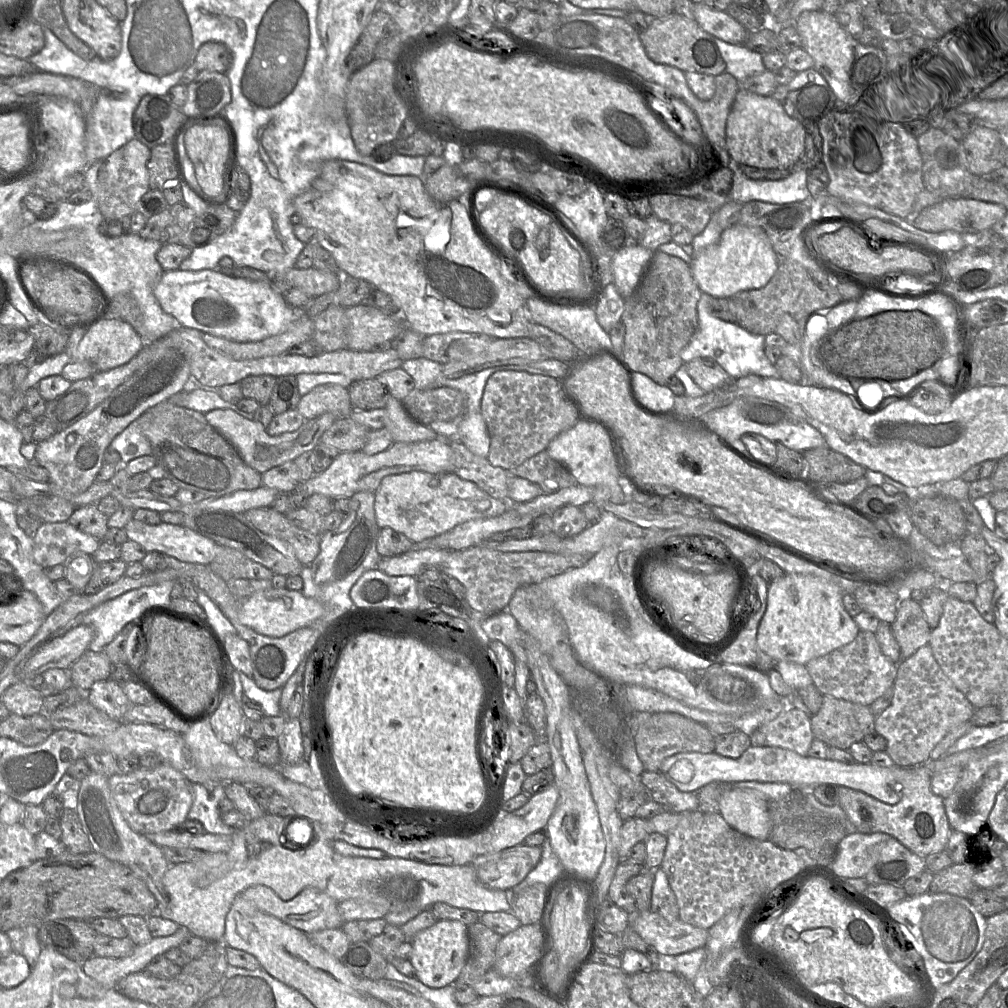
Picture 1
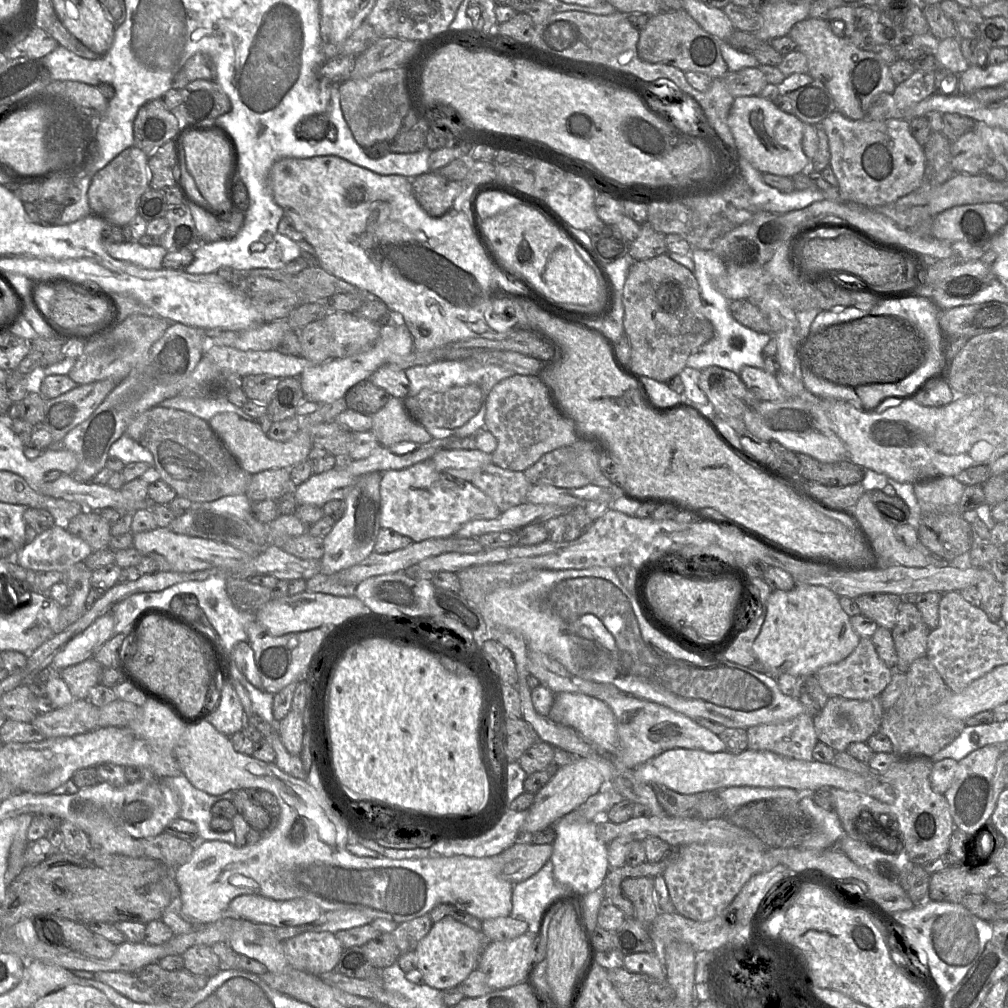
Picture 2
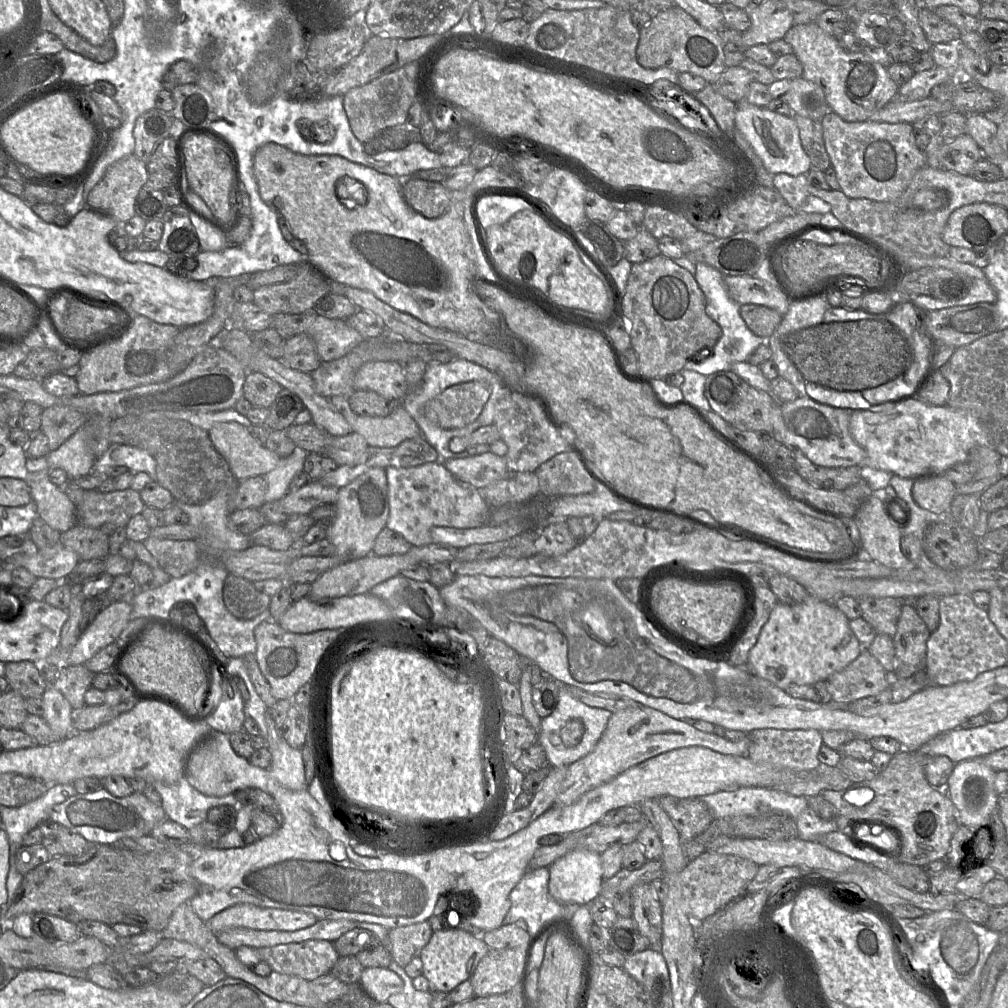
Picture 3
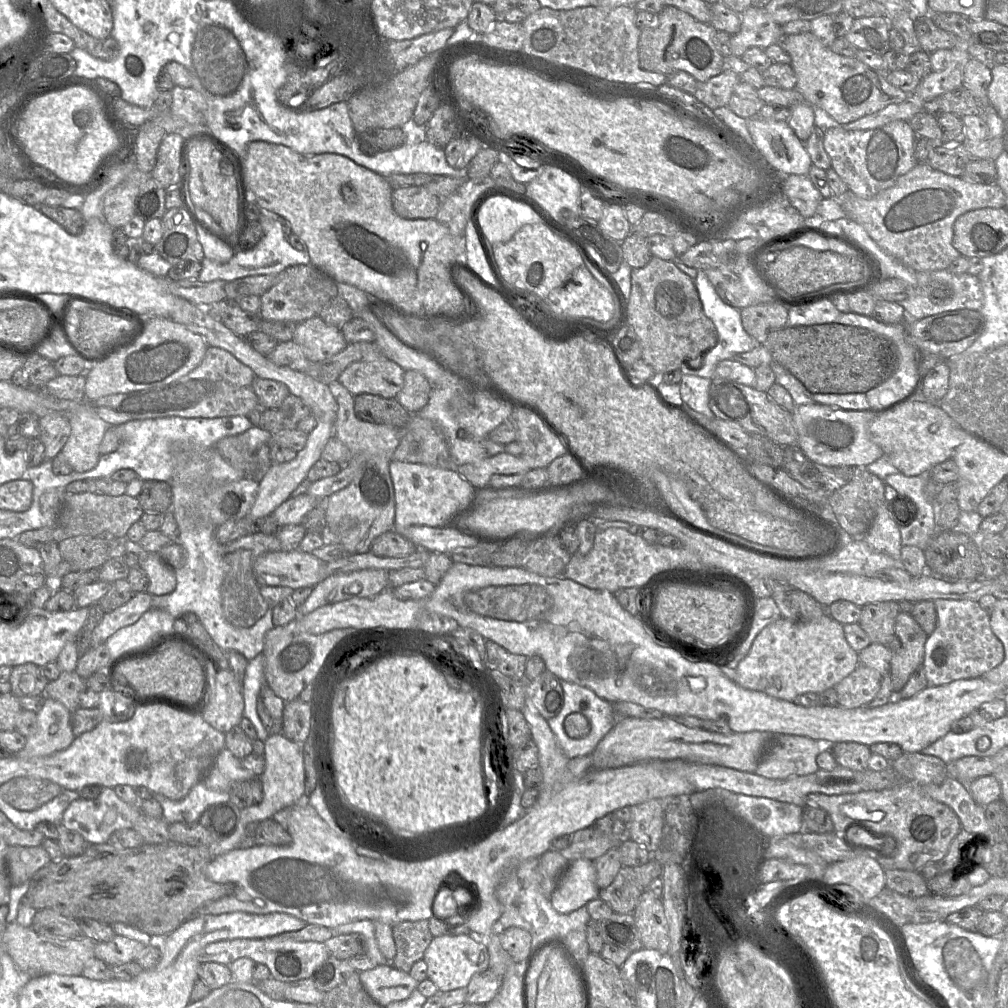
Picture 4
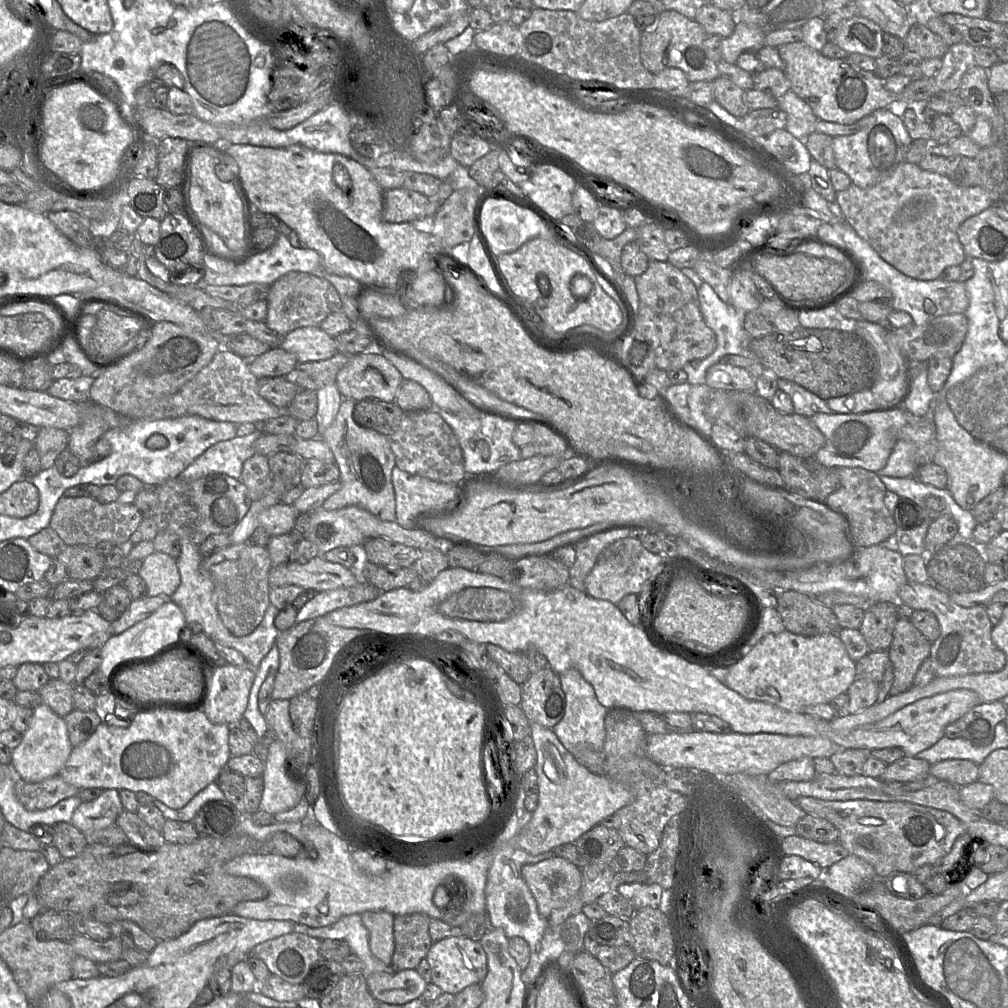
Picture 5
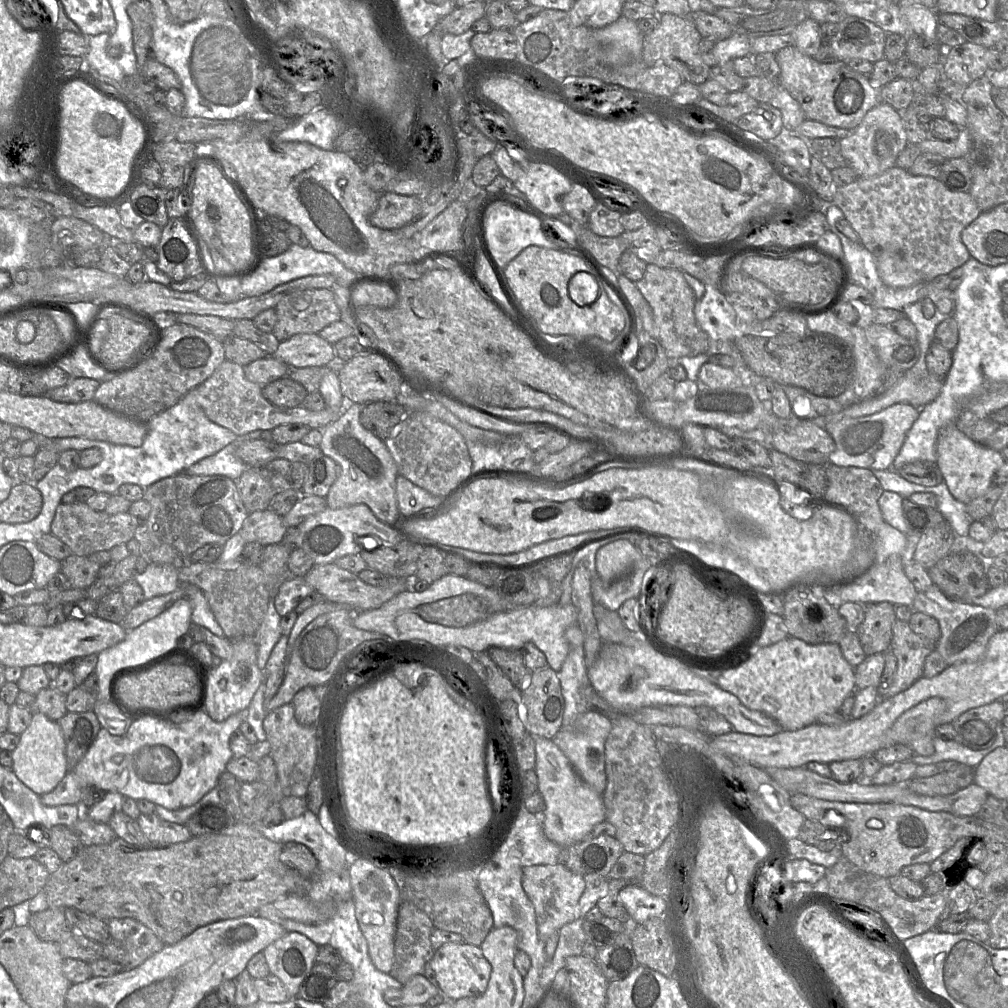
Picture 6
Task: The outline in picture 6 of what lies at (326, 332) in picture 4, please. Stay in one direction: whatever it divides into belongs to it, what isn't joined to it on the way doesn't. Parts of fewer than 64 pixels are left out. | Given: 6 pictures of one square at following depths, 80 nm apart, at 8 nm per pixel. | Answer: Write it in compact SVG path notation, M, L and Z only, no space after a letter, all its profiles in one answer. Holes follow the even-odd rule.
M318 333L296 334L281 341L272 356L297 368L332 366L336 363L335 346Z

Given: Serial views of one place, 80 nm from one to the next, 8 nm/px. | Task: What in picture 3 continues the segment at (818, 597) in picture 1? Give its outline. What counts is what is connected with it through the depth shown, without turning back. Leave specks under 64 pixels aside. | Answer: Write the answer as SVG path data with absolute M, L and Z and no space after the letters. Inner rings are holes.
M809 595L795 605L778 602L749 652L746 668L783 690L789 685L813 685L826 681L862 651L863 646L852 632L849 621L833 602L815 596Z

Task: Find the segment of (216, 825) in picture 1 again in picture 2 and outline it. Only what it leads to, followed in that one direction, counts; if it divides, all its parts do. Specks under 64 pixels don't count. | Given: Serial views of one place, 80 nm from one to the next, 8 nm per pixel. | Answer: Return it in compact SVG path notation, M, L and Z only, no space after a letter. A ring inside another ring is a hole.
M184 774L161 778L177 794L180 800L179 818L193 822L198 828L198 838L220 841L220 835L227 835L229 831L218 832L210 827L212 820L212 806L223 799L232 800L232 793L211 795L195 788Z

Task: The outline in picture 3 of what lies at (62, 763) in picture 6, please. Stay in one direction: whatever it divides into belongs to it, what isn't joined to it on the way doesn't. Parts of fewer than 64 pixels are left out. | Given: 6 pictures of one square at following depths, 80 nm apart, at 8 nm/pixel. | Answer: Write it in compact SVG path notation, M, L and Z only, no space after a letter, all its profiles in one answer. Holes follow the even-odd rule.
M48 685L42 695L44 711L42 717L48 722L60 740L73 733L74 709L64 695Z

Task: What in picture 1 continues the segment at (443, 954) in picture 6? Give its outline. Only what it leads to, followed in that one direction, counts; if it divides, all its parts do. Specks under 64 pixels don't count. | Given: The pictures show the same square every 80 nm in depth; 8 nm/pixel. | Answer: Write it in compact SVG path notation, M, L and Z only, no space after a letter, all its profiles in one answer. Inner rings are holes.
M438 920L434 925L418 932L410 941L409 961L419 981L430 988L442 988L453 984L469 956L468 926L457 920Z

